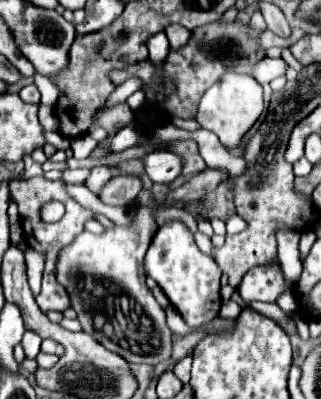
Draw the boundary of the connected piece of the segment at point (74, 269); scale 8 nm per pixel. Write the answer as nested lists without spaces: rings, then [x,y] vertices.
[[[138,208],[132,226],[116,226],[100,236],[84,230],[80,236],[74,238],[72,244],[68,244],[62,250],[56,264],[56,278],[68,290],[72,308],[78,312],[78,320],[84,332],[88,332],[104,348],[108,348],[110,352],[122,356],[126,362],[132,364],[156,366],[164,360],[170,360],[172,356],[172,330],[168,330],[164,310],[154,300],[150,288],[146,286],[146,274],[144,274],[144,254],[152,242],[152,234],[156,232],[156,228],[158,226],[152,216],[152,210]]]

